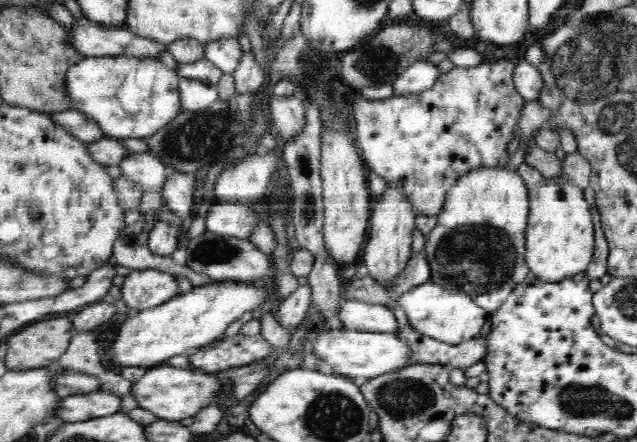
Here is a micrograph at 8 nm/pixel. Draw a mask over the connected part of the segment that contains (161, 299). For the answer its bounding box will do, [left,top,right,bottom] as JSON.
[121,268,181,312]

